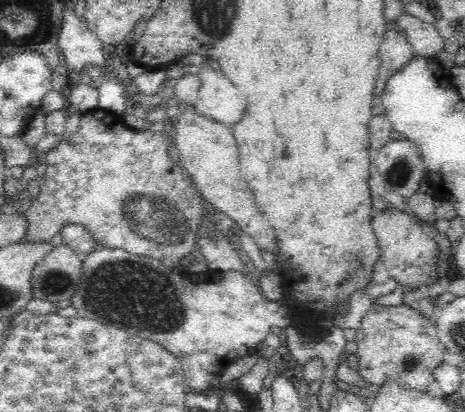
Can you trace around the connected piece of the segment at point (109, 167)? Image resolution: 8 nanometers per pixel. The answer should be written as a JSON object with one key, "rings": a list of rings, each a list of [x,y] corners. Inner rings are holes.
{"rings":[[[101,109],[85,113],[80,123],[77,133],[59,142],[46,154],[47,168],[40,180],[41,192],[23,214],[29,226],[25,236],[18,242],[57,240],[65,224],[76,224],[85,227],[99,246],[121,248],[144,257],[152,256],[170,268],[183,268],[182,257],[189,257],[197,246],[198,237],[202,235],[204,208],[201,195],[184,167],[169,155],[172,149],[170,132],[136,131],[127,127],[117,114]]]}

